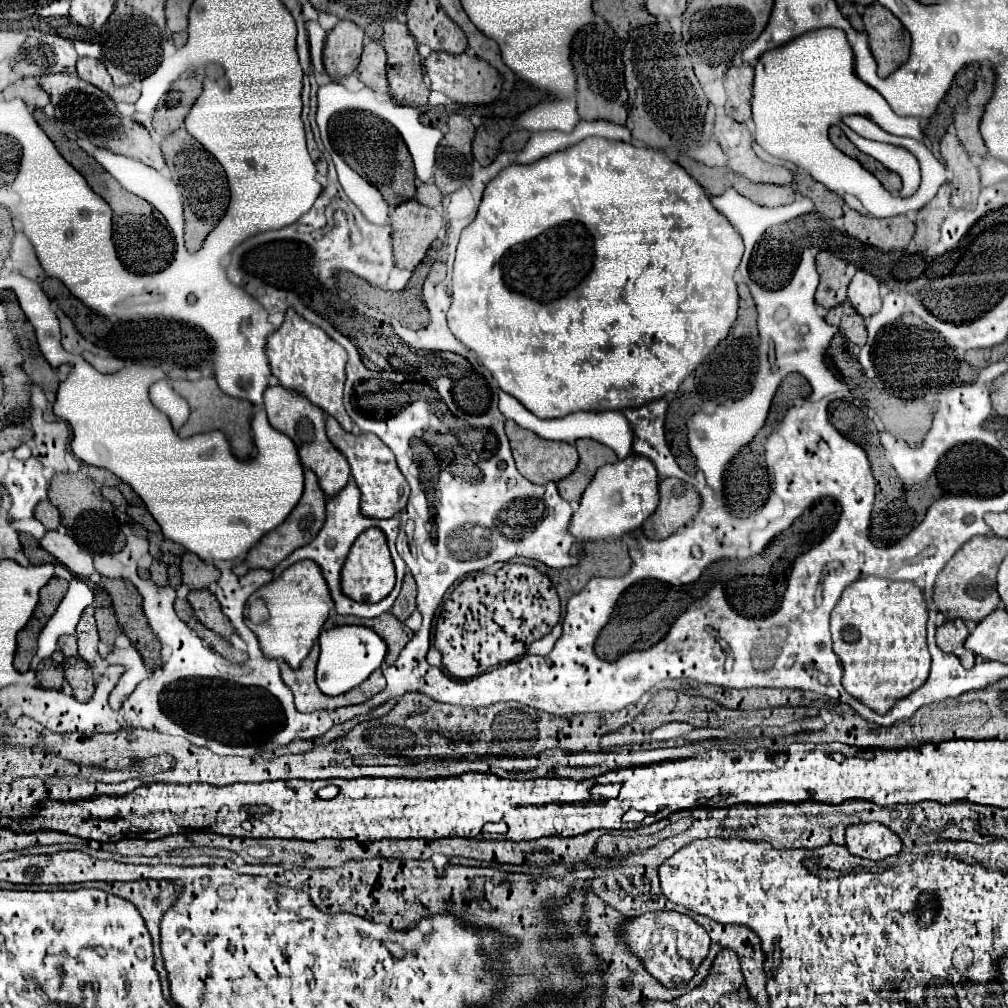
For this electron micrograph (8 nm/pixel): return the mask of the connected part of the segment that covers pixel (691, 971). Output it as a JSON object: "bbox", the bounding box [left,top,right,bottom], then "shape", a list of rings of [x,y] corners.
{"bbox":[617,911,711,987],"shape":[[[653,911],[639,915],[635,919],[625,921],[617,935],[627,945],[627,949],[645,965],[645,971],[651,973],[663,987],[683,987],[687,985],[695,973],[701,961],[707,957],[711,939],[707,931],[697,925],[691,917],[681,915],[677,911]]]}

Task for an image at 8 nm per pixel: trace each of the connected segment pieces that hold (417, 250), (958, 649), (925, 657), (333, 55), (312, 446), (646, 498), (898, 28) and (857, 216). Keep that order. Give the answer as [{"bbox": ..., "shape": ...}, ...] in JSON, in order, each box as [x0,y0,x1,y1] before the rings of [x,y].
[{"bbox":[389,199,443,271],"shape":[[[411,199],[395,207],[389,223],[393,227],[395,265],[413,271],[443,227],[443,217],[435,209]]]},{"bbox":[937,619,975,669],"shape":[[[961,619],[955,621],[945,621],[941,627],[937,627],[937,647],[943,653],[951,653],[955,657],[959,657],[961,665],[965,669],[971,669],[975,663],[975,653],[965,649],[965,639],[967,639],[967,627]]]},{"bbox":[831,575,931,715],"shape":[[[873,575],[849,585],[831,613],[833,651],[843,663],[845,691],[875,713],[885,715],[895,701],[919,689],[931,669],[925,625],[927,605],[917,585]]]},{"bbox":[323,21,363,79],"shape":[[[339,21],[335,25],[323,49],[323,65],[331,79],[341,79],[357,69],[363,51],[363,37],[363,29],[353,21]]]},{"bbox":[265,385,351,497],"shape":[[[277,385],[277,387],[267,387],[265,391],[265,411],[269,415],[269,423],[273,429],[285,433],[287,437],[293,439],[297,445],[297,453],[301,459],[301,465],[305,469],[311,469],[317,475],[319,487],[327,497],[337,495],[349,481],[351,469],[347,459],[331,445],[331,441],[325,435],[325,413],[321,413],[319,407],[313,407],[305,397],[291,393],[289,389]]]},{"bbox":[569,453,659,541],"shape":[[[631,453],[629,457],[603,465],[589,489],[583,493],[579,509],[573,513],[569,531],[575,537],[583,537],[585,541],[593,539],[607,539],[607,537],[621,537],[633,529],[639,529],[641,523],[657,509],[659,505],[659,477],[655,465],[641,455]]]},{"bbox":[863,3,911,77],"shape":[[[879,3],[865,9],[863,21],[869,37],[869,49],[879,65],[879,75],[889,77],[907,61],[911,35],[901,21]]]},{"bbox":[843,209,915,251],"shape":[[[847,209],[843,219],[845,219],[847,233],[851,237],[859,239],[861,243],[879,247],[883,251],[905,249],[915,233],[913,221],[907,219],[905,215],[889,217],[889,219],[873,219],[853,209]]]}]

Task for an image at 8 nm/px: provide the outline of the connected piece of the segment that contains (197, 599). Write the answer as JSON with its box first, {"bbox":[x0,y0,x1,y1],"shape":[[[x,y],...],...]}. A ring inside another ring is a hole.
{"bbox":[187,589,233,639],"shape":[[[203,589],[203,591],[191,591],[187,595],[187,601],[191,603],[195,615],[199,617],[199,621],[205,627],[209,627],[211,631],[219,633],[225,639],[233,633],[231,621],[223,615],[221,605],[219,605],[219,601],[217,601],[217,597],[213,593],[209,593],[207,589]]]}

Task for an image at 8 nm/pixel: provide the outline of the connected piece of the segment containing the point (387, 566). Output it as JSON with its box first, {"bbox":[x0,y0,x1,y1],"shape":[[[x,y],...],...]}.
{"bbox":[341,529,395,603],"shape":[[[367,529],[365,533],[361,533],[357,537],[357,541],[353,543],[349,557],[343,565],[341,591],[353,601],[377,603],[391,593],[393,585],[395,585],[395,567],[393,567],[393,559],[389,555],[389,549],[387,549],[385,535],[381,533],[381,529]]]}

